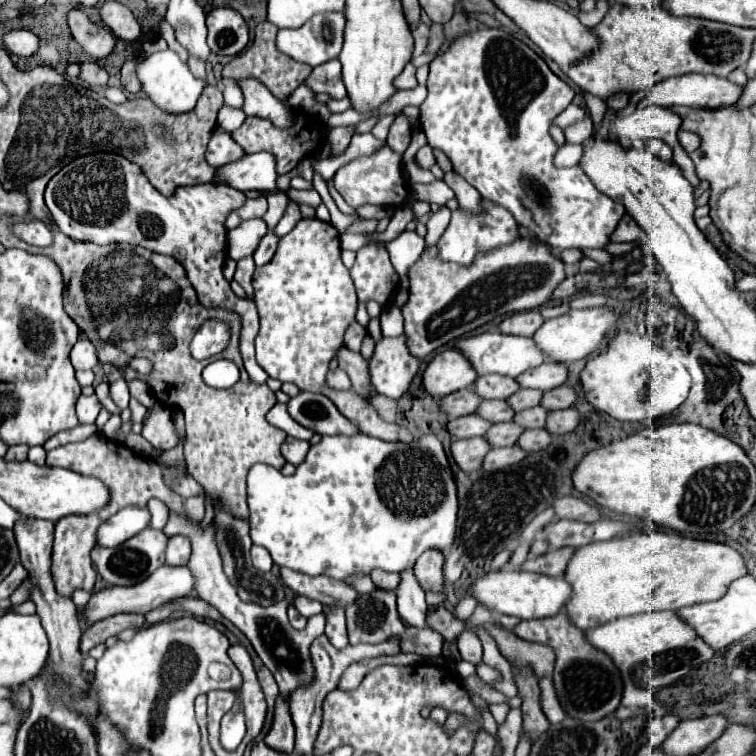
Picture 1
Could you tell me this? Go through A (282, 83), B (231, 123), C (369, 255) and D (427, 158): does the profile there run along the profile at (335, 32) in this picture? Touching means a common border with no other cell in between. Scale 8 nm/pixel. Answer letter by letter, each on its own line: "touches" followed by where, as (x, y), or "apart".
A: touches (288, 54)
B: apart
C: apart
D: apart

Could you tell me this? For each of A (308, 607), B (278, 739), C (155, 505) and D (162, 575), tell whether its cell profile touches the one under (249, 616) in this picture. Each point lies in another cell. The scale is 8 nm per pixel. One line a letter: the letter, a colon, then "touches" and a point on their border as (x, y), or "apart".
A: touches (315, 614)
B: touches (284, 699)
C: touches (167, 519)
D: touches (194, 576)

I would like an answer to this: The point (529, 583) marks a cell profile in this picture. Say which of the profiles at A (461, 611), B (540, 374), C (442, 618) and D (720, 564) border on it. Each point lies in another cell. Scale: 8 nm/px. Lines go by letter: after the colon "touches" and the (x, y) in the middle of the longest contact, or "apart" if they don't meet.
A: touches (473, 596)
B: apart
C: apart
D: touches (573, 592)

